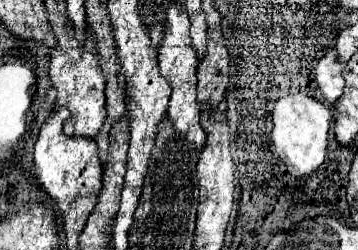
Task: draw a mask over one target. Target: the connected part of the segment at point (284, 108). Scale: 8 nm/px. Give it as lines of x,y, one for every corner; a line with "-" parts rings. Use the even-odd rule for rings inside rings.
298,92
298,94
288,94
276,102
272,142
278,156
284,160
286,170
292,176
306,176
322,166
326,158
330,124
332,124
332,110
328,110
322,102
310,96

